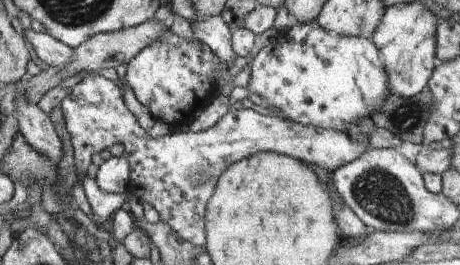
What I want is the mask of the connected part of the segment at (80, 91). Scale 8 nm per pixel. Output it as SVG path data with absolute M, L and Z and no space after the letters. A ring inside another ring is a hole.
M96 72L89 73L88 77L83 78L80 83L77 83L71 92L61 101L59 112L62 113L63 118L65 119L65 125L67 127L67 131L70 134L71 143L74 149L74 166L76 169L77 176L79 179L83 179L85 175L88 175L90 170L92 170L92 162L93 155L95 153L101 153L103 149L109 149L111 146L115 146L116 144L123 145L124 149L120 152L121 155L127 157L129 163L132 164L132 173L131 173L131 186L130 191L132 195L134 195L141 203L147 201L151 203L153 207L157 210L160 215L160 220L165 222L173 231L177 232L177 235L181 237L181 239L185 239L185 241L189 241L195 245L195 247L205 247L206 245L206 233L205 233L205 212L207 203L209 201L209 197L213 195L213 191L215 189L215 185L219 179L219 176L223 174L233 163L237 163L237 161L241 161L241 159L246 159L251 157L251 155L255 155L257 152L265 153L265 152L277 152L279 154L285 154L288 156L293 156L295 159L303 160L311 165L319 165L319 167L326 169L329 172L334 172L335 170L339 170L341 166L344 166L346 163L352 162L357 159L359 155L361 155L365 150L365 145L361 145L358 141L353 141L352 136L348 134L348 132L337 131L334 129L327 128L316 128L315 126L307 126L301 125L300 123L294 122L293 120L288 120L287 118L282 118L281 116L275 116L274 114L263 115L263 113L258 113L257 111L247 108L247 109L229 109L227 114L221 117L215 125L208 128L207 130L200 132L192 132L189 131L177 131L173 130L169 135L164 135L163 137L159 137L157 139L151 137L147 137L147 130L143 131L139 125L137 125L137 119L131 115L131 111L127 109L127 105L123 103L123 93L121 93L121 89L115 85L113 81L109 81L109 79L105 77L101 77L100 74ZM194 175L199 175L199 179L197 181L201 181L201 183L196 184L193 182Z

